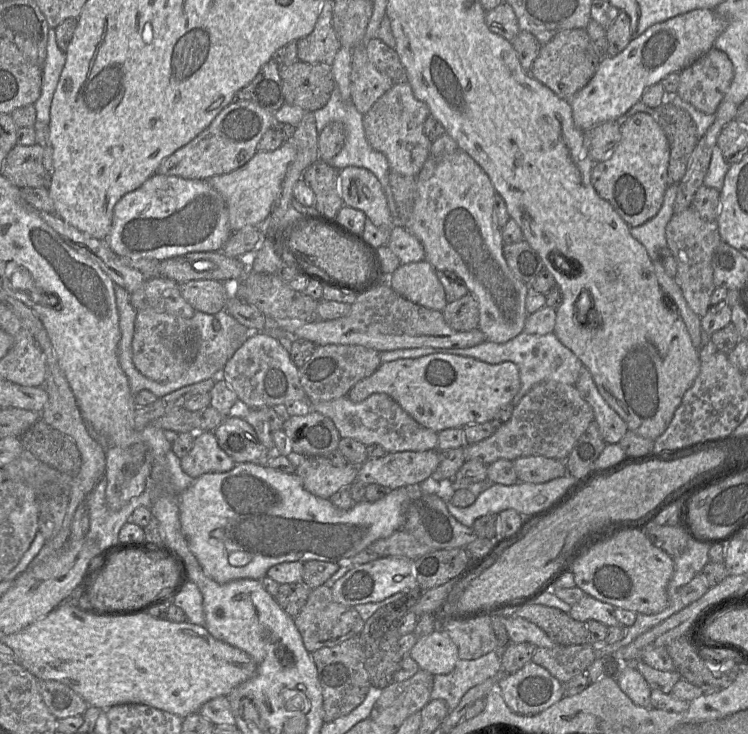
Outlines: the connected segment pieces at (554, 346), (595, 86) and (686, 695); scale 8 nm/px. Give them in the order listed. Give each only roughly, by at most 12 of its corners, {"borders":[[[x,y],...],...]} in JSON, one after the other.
{"borders":[[[522,332],[512,340],[470,348],[380,352],[381,363],[435,353],[487,364],[514,363],[521,387],[575,385],[582,362],[555,333]],[[696,9],[602,57],[570,100],[585,132],[709,51],[728,20]],[[681,677],[671,694],[651,690],[656,709],[683,712],[703,695]]]}

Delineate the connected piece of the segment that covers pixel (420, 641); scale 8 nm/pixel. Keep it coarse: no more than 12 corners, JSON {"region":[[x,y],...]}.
{"region":[[439,628],[418,638],[408,655],[433,675],[460,659]]}

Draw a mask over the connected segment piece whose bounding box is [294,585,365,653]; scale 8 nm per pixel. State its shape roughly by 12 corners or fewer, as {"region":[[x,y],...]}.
{"region":[[327,585],[294,623],[310,653],[358,637],[364,622]]}

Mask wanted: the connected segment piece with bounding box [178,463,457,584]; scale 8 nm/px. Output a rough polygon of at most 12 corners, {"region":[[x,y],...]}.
{"region":[[260,463],[178,494],[204,573],[337,564],[399,530],[430,476],[341,510]]}

